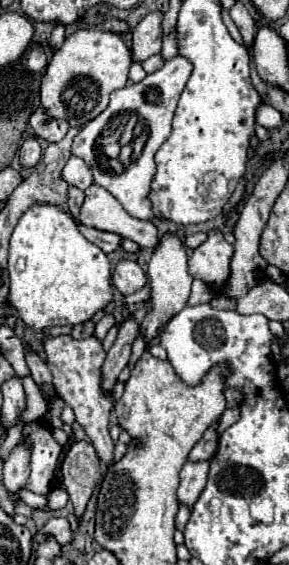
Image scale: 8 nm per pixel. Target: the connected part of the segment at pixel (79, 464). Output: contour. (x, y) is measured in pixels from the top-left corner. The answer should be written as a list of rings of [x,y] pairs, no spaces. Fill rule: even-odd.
[[[85,441],[73,443],[61,463],[61,473],[63,485],[75,507],[75,515],[83,515],[95,483],[103,475],[93,445]]]

